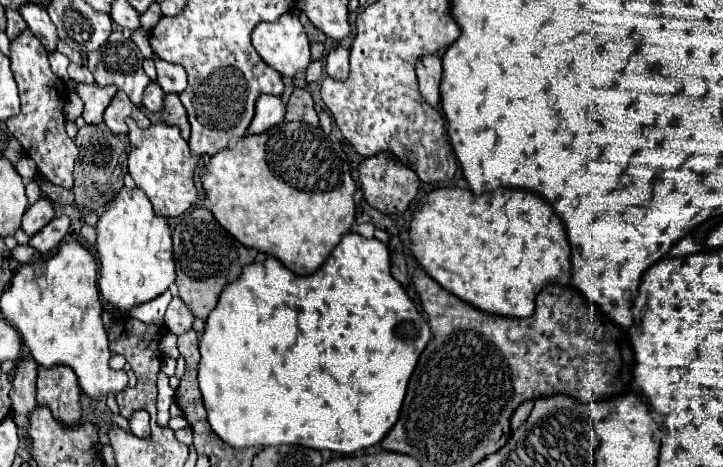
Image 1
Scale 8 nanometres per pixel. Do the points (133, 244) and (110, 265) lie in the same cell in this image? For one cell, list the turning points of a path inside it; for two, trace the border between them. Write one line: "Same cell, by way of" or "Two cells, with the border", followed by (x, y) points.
Same cell, by way of (117, 263)

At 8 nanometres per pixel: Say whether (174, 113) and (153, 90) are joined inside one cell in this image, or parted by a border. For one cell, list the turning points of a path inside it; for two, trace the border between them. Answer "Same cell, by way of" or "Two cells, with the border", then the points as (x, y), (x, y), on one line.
Two cells, with the border (160, 113), (164, 107), (163, 99), (165, 93)

